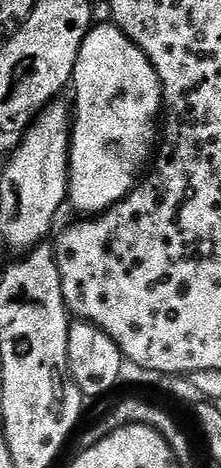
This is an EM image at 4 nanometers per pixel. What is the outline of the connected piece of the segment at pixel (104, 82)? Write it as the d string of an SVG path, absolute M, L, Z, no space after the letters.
M108 22L91 26L84 37L76 57L73 91L68 203L79 211L79 216L93 217L109 211L121 199L128 197L130 190L138 186L140 176L147 170L160 135L158 122L162 111L162 86L152 61L148 61L148 57L121 29Z

